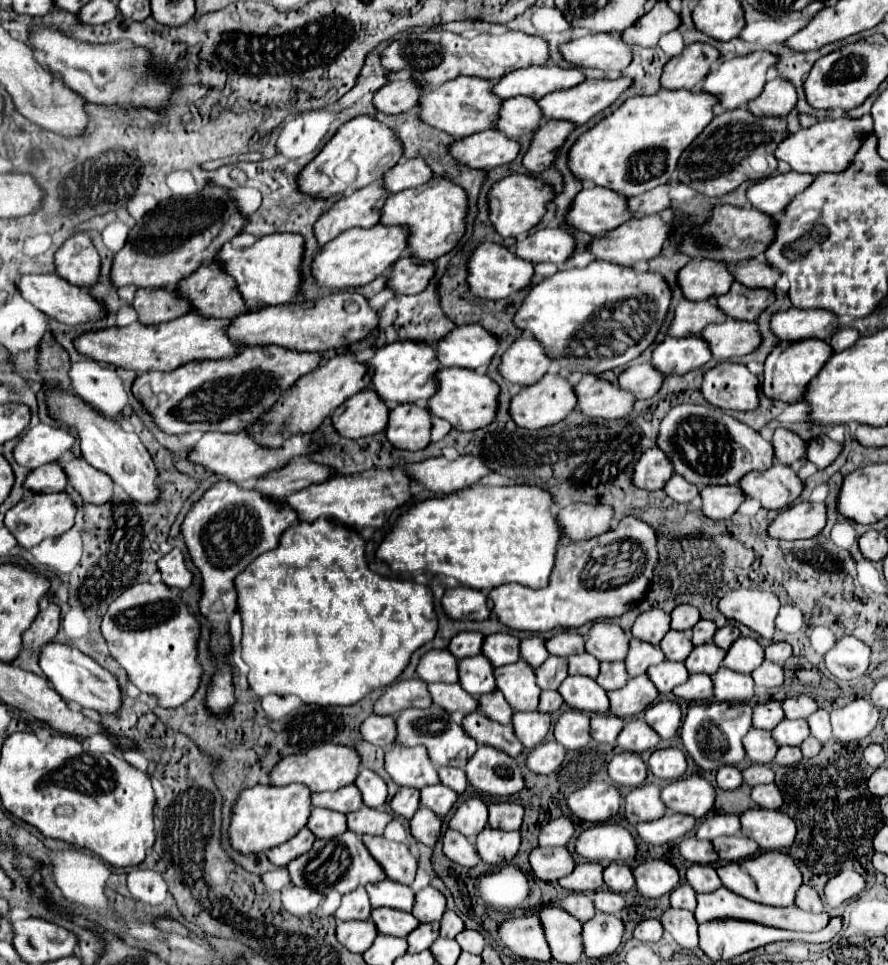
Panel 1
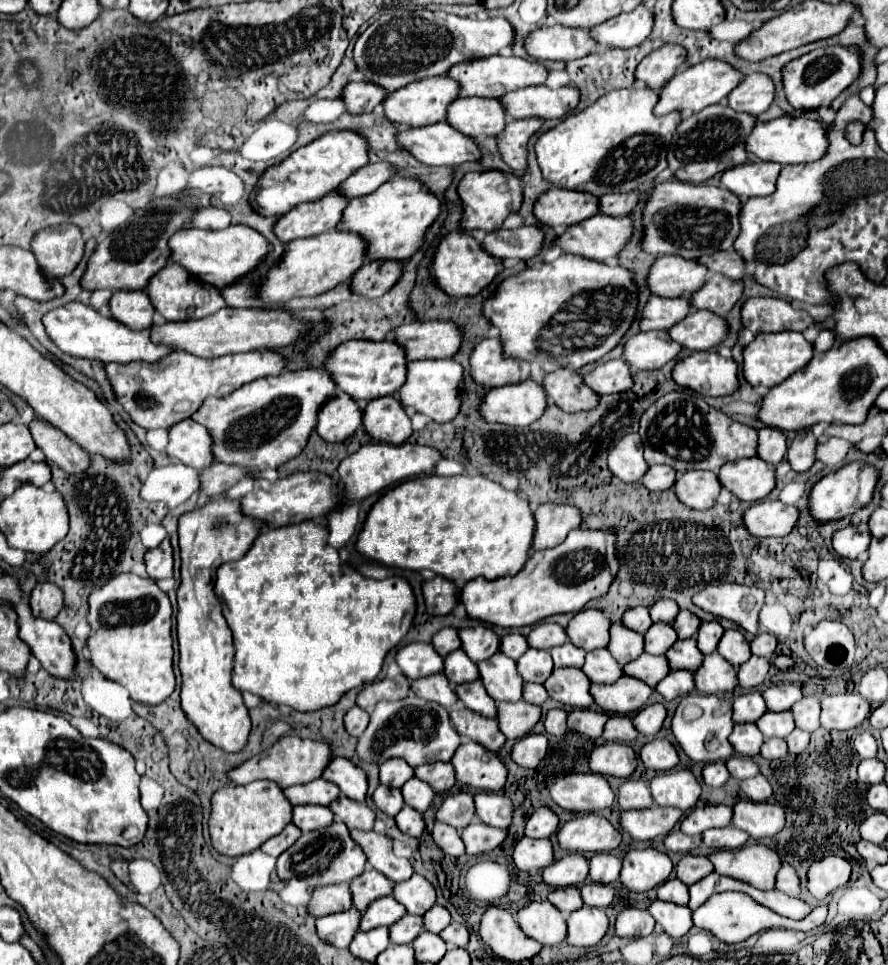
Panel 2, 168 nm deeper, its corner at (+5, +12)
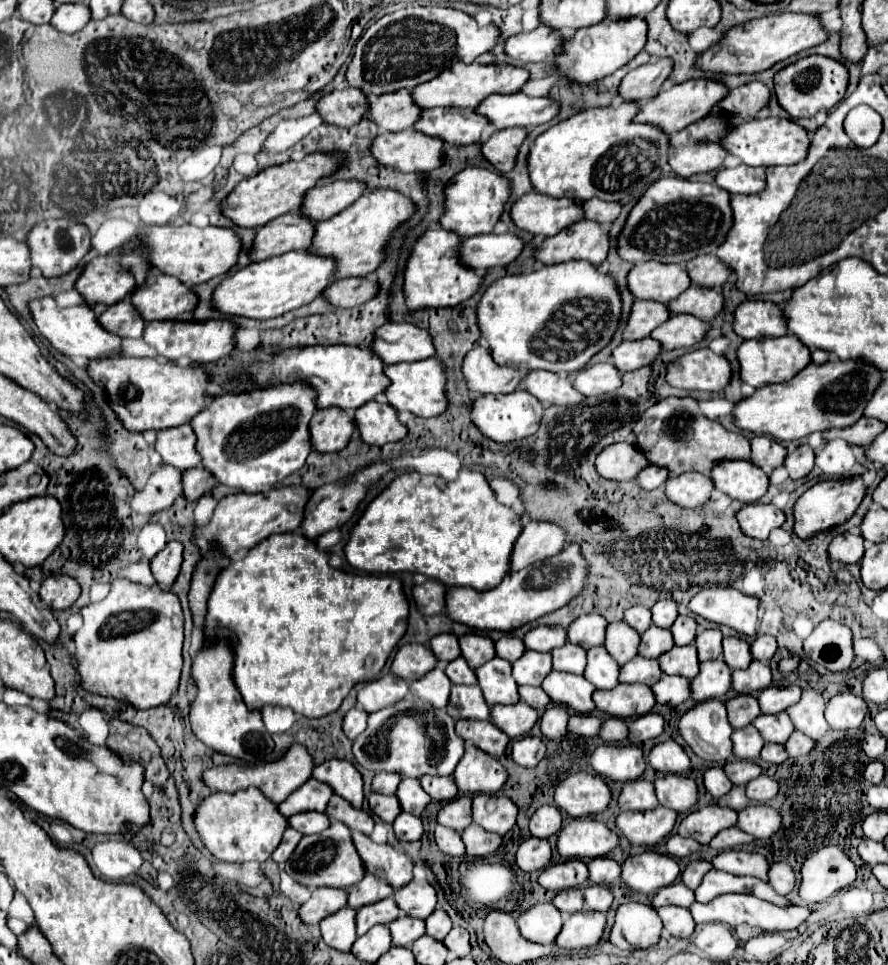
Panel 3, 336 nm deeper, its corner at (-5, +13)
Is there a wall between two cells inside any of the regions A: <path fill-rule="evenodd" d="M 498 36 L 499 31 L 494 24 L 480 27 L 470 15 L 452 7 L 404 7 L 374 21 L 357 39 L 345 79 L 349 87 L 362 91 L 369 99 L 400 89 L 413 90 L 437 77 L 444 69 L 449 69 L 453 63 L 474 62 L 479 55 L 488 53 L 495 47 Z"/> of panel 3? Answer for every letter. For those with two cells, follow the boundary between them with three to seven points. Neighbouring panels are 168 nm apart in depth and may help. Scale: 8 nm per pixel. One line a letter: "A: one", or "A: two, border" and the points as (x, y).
A: one

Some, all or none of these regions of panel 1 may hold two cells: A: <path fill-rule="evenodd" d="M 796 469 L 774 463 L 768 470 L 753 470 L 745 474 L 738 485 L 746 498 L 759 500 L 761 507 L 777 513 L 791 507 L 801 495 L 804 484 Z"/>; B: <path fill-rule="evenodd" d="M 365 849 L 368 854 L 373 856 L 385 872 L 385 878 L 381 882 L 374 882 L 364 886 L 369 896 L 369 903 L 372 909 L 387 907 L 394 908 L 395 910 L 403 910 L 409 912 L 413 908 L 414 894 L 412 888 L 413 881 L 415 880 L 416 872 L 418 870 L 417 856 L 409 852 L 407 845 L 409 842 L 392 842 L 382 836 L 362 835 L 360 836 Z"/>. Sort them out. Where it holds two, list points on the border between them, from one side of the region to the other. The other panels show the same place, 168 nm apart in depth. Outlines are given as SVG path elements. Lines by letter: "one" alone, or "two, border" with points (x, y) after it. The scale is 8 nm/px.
A: one
B: two, border (385, 877), (398, 881), (411, 886)

